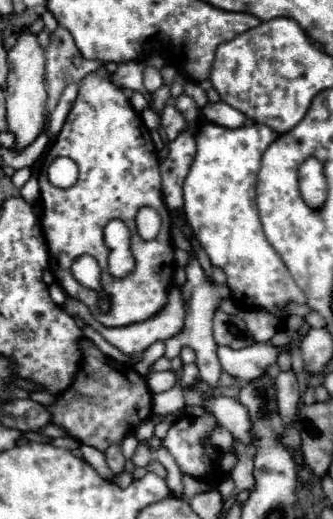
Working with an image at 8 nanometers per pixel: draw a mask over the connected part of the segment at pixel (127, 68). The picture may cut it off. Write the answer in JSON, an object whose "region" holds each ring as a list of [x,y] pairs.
{"region":[[[132,59],[132,61],[126,61],[126,63],[118,65],[118,71],[112,75],[112,81],[118,87],[128,87],[132,91],[142,91],[150,101],[150,95],[146,93],[144,85],[142,85],[142,73],[144,73],[144,63],[138,61],[138,59]]]}

